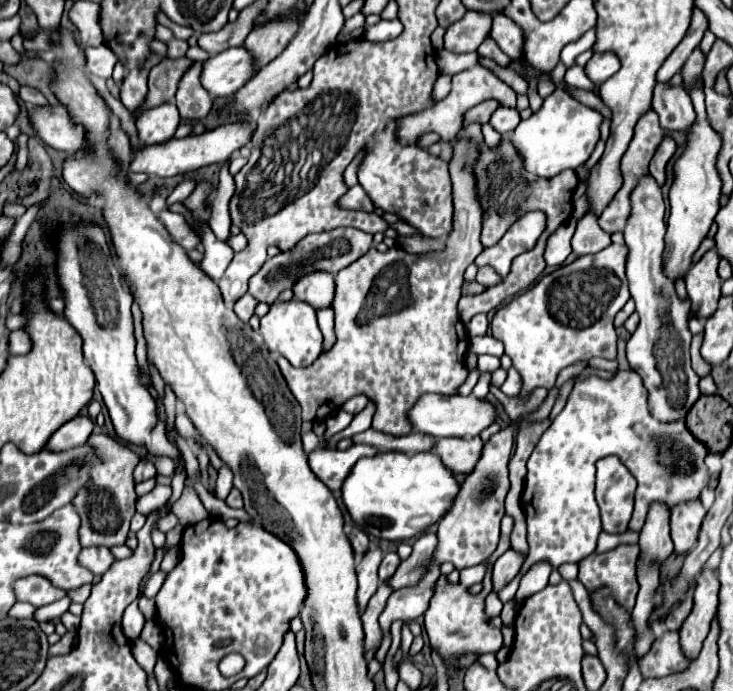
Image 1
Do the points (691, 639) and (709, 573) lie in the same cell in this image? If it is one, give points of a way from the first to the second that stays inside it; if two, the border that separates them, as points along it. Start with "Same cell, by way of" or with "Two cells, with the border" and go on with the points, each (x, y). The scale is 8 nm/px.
Same cell, by way of (705, 606)

